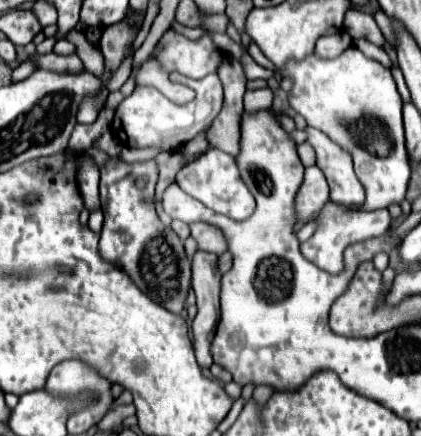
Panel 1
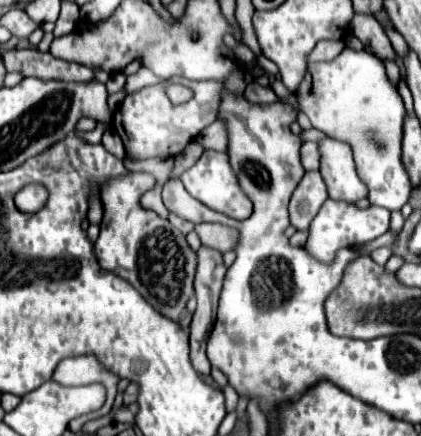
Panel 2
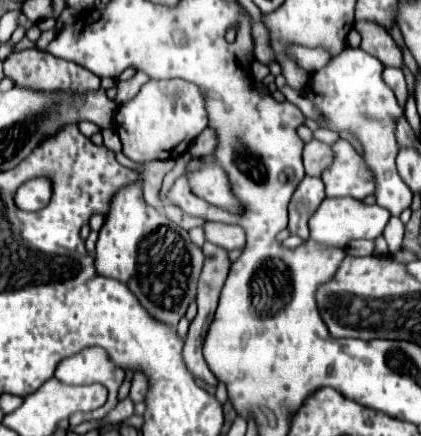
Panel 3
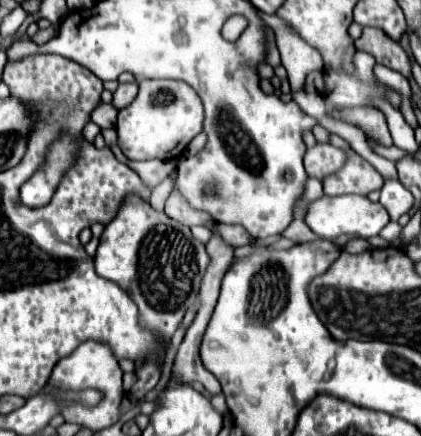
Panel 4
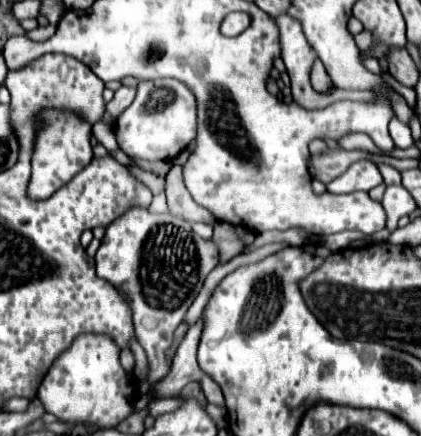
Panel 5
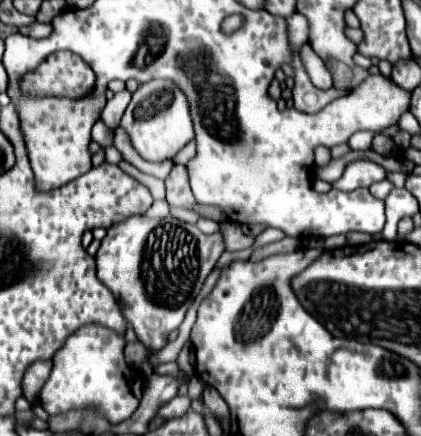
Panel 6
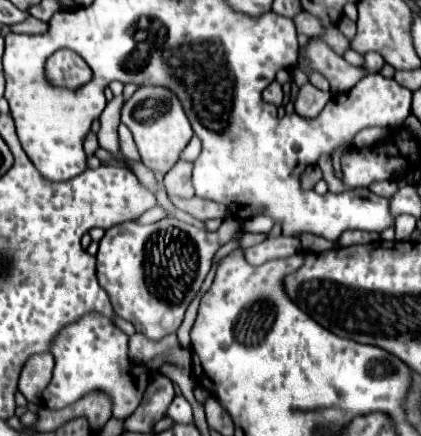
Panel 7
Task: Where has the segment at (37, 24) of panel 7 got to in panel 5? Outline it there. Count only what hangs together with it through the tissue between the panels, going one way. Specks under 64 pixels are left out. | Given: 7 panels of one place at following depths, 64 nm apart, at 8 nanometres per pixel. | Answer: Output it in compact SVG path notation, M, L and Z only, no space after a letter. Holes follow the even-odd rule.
M48 24L46 28L38 26L36 30L32 30L32 32L26 32L26 36L28 36L30 40L34 40L34 42L44 42L44 40L48 40L48 38L50 38L54 32L56 32L56 26Z

